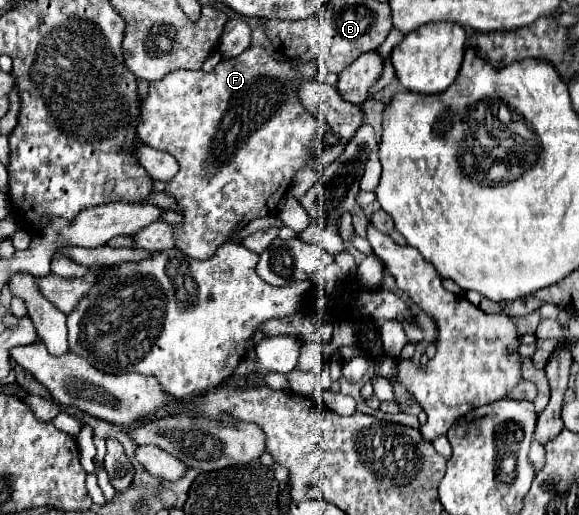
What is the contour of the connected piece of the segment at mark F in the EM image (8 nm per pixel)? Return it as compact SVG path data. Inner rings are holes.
M249 46L239 56L219 62L211 72L175 70L159 82L149 84L149 96L141 102L139 140L177 158L179 174L167 184L167 194L175 196L185 210L185 224L175 226L179 248L199 260L207 260L227 242L231 232L241 230L247 222L277 212L277 202L289 192L297 172L313 158L315 134L329 128L313 112L297 102L297 78L317 80L315 60L293 58L279 62L263 48Z

